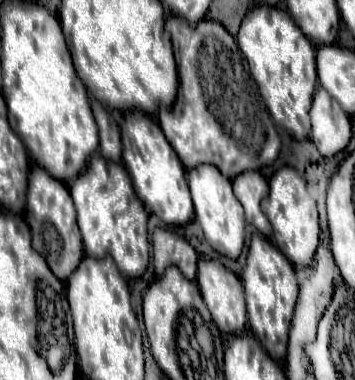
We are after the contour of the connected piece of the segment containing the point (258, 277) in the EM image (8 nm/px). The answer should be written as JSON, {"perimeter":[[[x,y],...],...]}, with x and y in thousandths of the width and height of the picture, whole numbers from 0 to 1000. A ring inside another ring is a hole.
{"perimeter":[[[715,616],[699,658],[693,705],[682,716],[682,747],[693,763],[699,847],[715,884],[738,900],[738,911],[755,921],[755,932],[772,947],[794,947],[806,937],[817,842],[839,784],[839,742],[834,742],[828,700],[806,689],[806,674],[749,621]]]}

